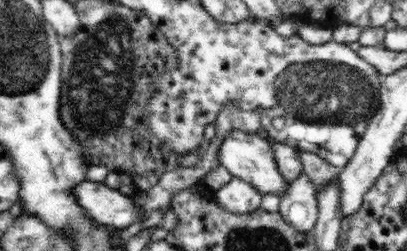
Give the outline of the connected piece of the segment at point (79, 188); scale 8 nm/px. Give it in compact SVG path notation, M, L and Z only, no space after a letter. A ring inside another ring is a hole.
M83 180L72 189L71 194L85 213L103 226L123 230L147 217L142 215L141 208L133 204L130 196L107 187L104 182Z

